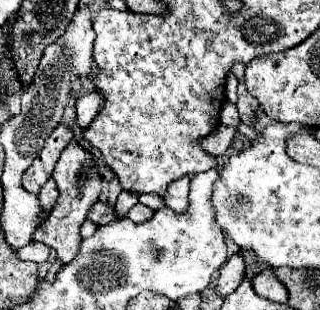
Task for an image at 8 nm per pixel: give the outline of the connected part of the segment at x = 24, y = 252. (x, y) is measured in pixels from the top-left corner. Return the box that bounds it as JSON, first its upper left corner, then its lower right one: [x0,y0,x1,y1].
[18,243,50,261]

